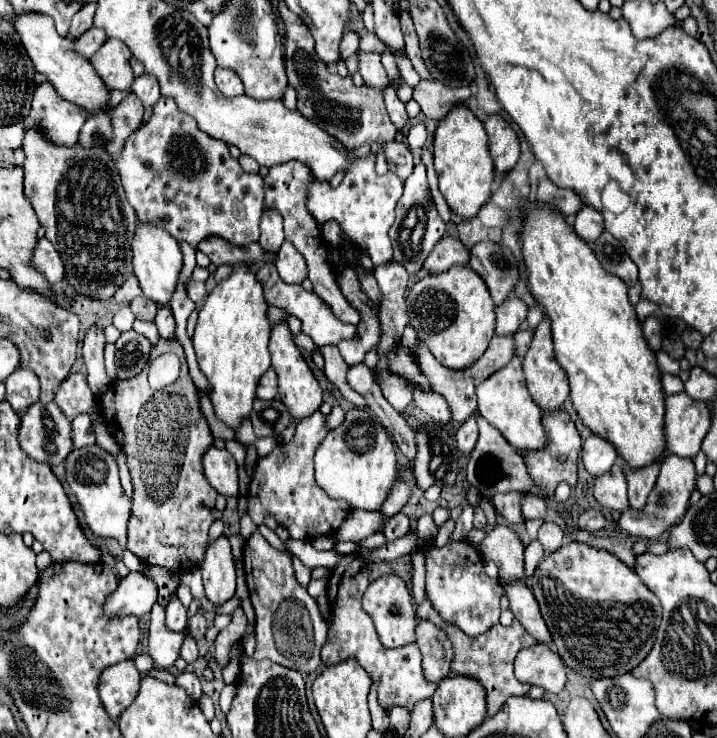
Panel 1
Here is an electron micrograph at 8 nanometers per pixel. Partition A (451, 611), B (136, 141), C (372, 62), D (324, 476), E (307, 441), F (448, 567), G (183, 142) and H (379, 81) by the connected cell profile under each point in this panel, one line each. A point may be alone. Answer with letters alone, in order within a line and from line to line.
A F
B G
C H
D
E

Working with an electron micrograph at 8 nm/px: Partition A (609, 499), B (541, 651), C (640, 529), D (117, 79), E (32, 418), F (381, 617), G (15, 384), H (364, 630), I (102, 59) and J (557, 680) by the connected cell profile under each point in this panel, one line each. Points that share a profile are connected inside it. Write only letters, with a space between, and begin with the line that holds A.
A
B J
C
D I
E
F
G
H

